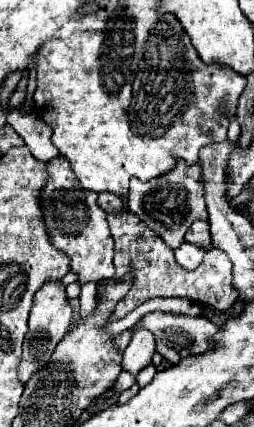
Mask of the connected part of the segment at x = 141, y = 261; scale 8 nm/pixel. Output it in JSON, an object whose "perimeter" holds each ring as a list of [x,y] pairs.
{"perimeter":[[[125,210],[109,212],[107,222],[111,228],[111,234],[115,238],[115,280],[123,278],[125,274],[133,276],[131,290],[123,300],[119,300],[109,314],[109,322],[125,318],[131,310],[135,310],[139,304],[151,298],[182,297],[201,306],[211,306],[216,310],[229,310],[233,302],[237,300],[237,292],[231,286],[231,261],[225,252],[211,248],[209,260],[205,260],[197,270],[185,270],[177,266],[173,248],[165,246],[159,236],[153,236],[153,232],[137,218],[137,214]]]}

